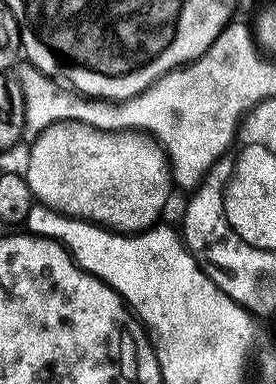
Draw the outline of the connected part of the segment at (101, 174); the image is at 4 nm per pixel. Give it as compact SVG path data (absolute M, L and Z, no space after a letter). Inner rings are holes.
M53 122L51 126L45 126L37 135L38 138L30 146L30 155L26 158L26 170L24 177L30 185L35 199L41 205L52 208L60 214L72 218L80 218L83 222L101 224L115 232L141 232L151 229L159 221L162 209L170 198L170 186L172 187L172 171L168 161L168 155L161 145L149 133L146 132L119 132L117 130L97 130L95 126L89 126L83 122Z

